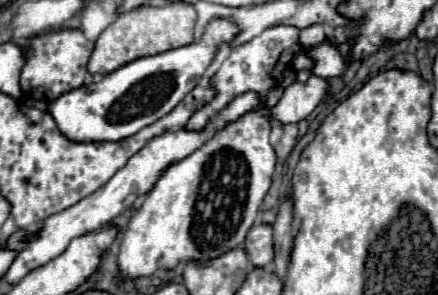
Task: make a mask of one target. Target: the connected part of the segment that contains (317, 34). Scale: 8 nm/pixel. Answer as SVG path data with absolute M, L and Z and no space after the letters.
M321 24L309 26L309 28L301 30L301 34L299 34L299 40L301 40L301 46L303 46L303 48L319 46L319 42L325 42L325 40L327 40L327 36L325 36L325 28L323 28Z

